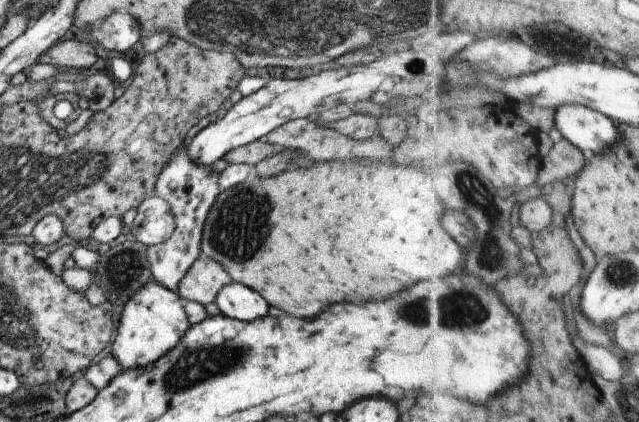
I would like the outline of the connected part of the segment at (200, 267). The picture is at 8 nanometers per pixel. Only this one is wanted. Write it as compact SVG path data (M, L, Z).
M201 255L190 266L186 276L178 284L178 294L183 301L192 301L207 306L216 302L220 288L232 284L232 276L222 264Z

